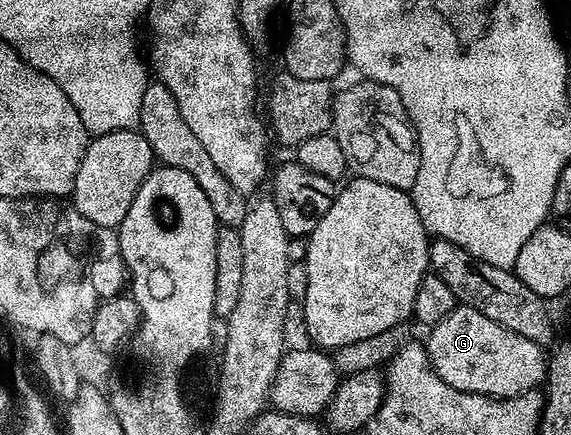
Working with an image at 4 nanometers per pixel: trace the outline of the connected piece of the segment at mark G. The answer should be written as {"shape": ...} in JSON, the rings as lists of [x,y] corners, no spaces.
{"shape":[[[457,304],[450,316],[437,322],[427,333],[426,349],[432,371],[450,384],[450,388],[491,398],[513,398],[545,381],[546,354],[542,347],[470,306]]]}

